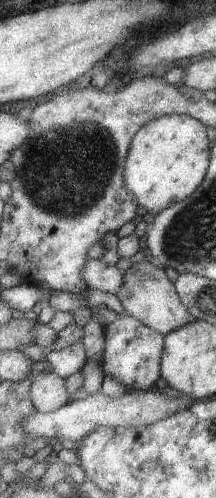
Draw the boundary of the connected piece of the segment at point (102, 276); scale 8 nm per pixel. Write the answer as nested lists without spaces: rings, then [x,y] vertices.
[[[91,259],[84,268],[83,276],[89,288],[106,293],[117,294],[124,283],[124,272],[101,259]]]

